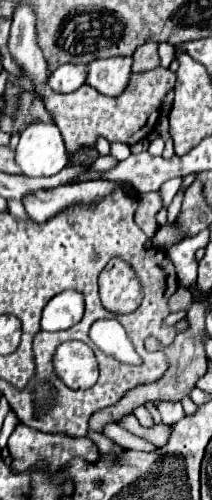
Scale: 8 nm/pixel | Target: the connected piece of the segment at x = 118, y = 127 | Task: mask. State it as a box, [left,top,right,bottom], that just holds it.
[36,66,176,154]

